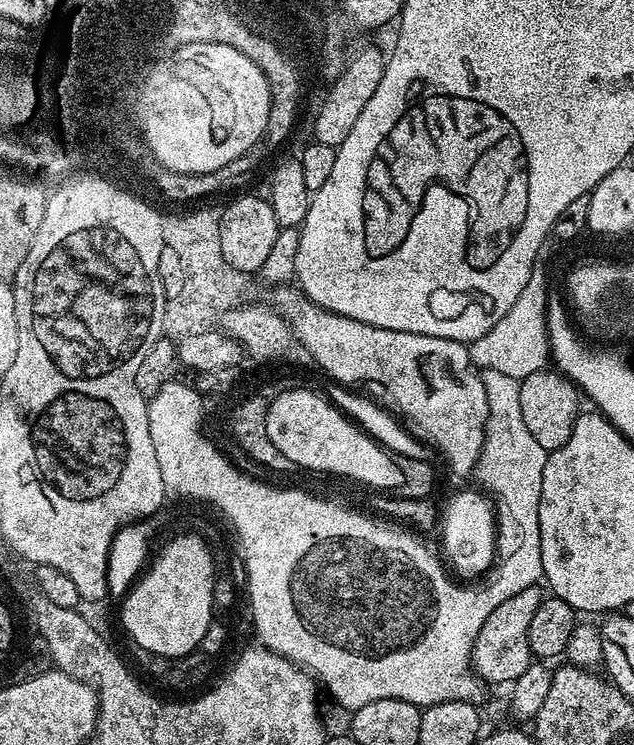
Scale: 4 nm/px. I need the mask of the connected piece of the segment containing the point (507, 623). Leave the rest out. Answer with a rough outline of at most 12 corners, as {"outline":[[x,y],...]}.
{"outline":[[518,590],[482,622],[472,667],[511,685],[534,662],[528,635],[542,599]]}

